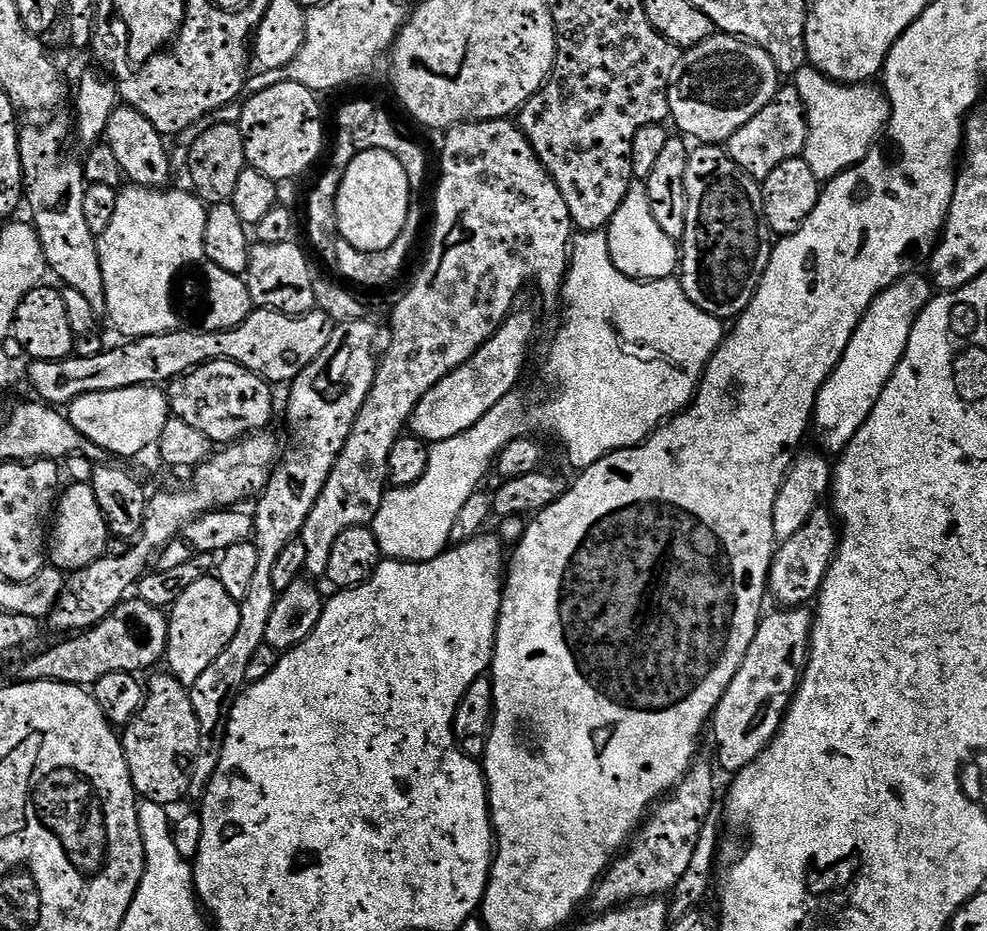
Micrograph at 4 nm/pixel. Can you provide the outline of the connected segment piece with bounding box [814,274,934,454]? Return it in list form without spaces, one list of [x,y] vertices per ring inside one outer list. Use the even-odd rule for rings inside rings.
[[[909,274],[894,282],[866,310],[858,330],[850,338],[850,346],[842,354],[838,366],[828,375],[828,381],[820,388],[814,413],[814,436],[820,439],[819,447],[828,454],[839,454],[862,430],[866,418],[874,410],[886,382],[894,374],[898,362],[904,356],[910,342],[910,330],[918,314],[932,300],[933,285],[929,277]]]

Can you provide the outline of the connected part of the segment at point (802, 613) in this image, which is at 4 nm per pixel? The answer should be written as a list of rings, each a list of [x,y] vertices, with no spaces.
[[[807,607],[784,608],[769,611],[763,617],[754,634],[754,642],[750,642],[750,650],[742,658],[742,666],[738,674],[734,674],[734,682],[722,694],[716,711],[710,721],[710,732],[716,735],[716,760],[715,763],[725,768],[729,774],[741,772],[746,766],[750,766],[766,750],[766,746],[776,736],[784,722],[784,715],[788,713],[788,707],[792,705],[792,698],[800,686],[800,677],[804,675],[804,669],[808,666],[808,650],[812,643],[812,626],[814,616]]]

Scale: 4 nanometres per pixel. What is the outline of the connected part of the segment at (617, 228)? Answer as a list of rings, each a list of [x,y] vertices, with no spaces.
[[[633,179],[622,206],[618,208],[607,226],[606,235],[610,246],[611,262],[627,277],[643,281],[667,280],[677,273],[680,266],[679,245],[655,220],[645,181]]]

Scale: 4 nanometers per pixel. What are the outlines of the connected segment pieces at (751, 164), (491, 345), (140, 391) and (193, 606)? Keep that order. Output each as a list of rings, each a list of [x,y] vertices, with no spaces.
[[[784,86],[775,100],[771,100],[762,111],[754,114],[754,118],[750,118],[750,122],[746,122],[742,130],[728,139],[726,147],[728,156],[734,158],[734,162],[738,162],[742,170],[746,170],[746,174],[762,182],[770,178],[770,174],[774,174],[774,170],[778,170],[782,162],[797,159],[803,153],[807,134],[808,116],[803,99],[796,87]]]
[[[517,307],[508,313],[502,326],[475,355],[440,379],[416,404],[409,417],[409,431],[428,444],[456,437],[474,426],[498,402],[510,394],[524,372],[528,360],[528,347],[536,332],[536,316],[528,308]]]
[[[155,385],[84,393],[69,404],[66,415],[85,440],[116,456],[136,456],[159,443],[166,422],[172,418],[167,393]]]
[[[209,574],[202,577],[194,586],[186,589],[186,594],[177,598],[168,616],[168,650],[166,653],[167,671],[176,677],[178,682],[191,686],[202,678],[206,666],[230,646],[230,638],[238,630],[240,621],[240,605],[230,594],[226,594],[226,586]]]

